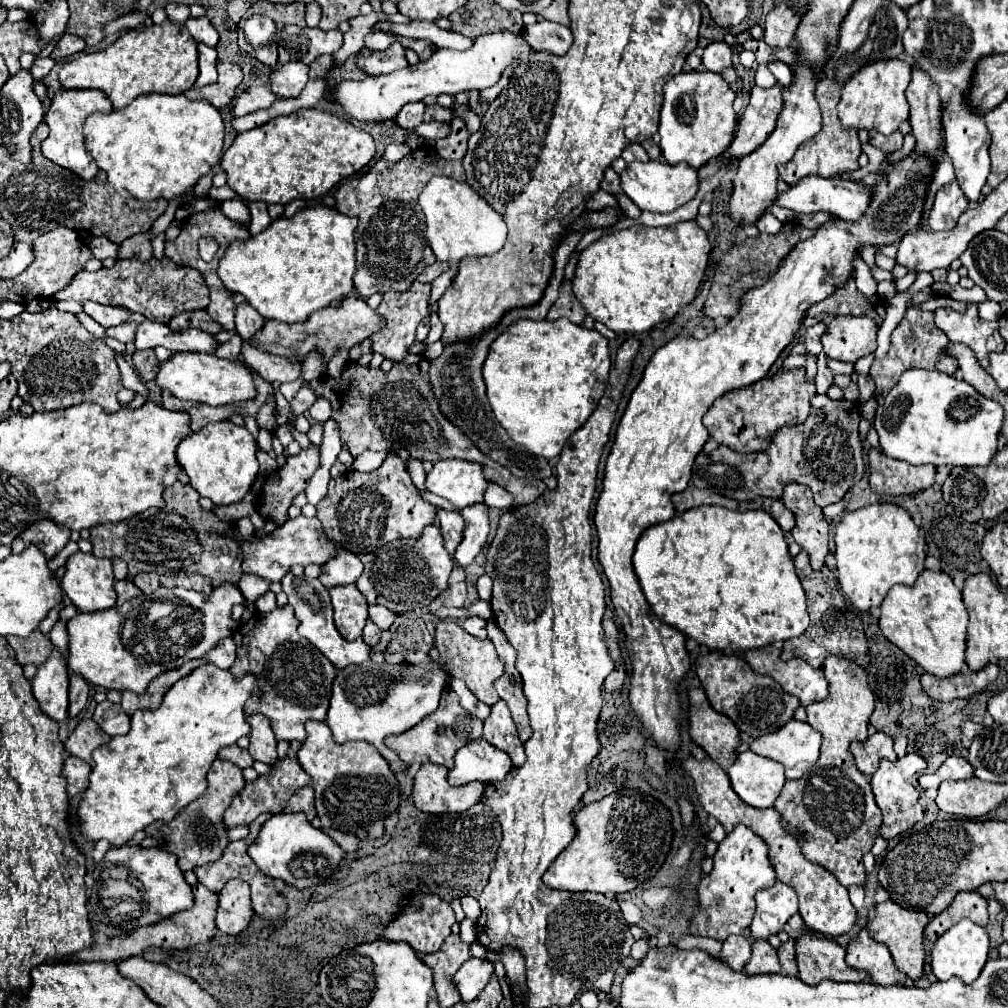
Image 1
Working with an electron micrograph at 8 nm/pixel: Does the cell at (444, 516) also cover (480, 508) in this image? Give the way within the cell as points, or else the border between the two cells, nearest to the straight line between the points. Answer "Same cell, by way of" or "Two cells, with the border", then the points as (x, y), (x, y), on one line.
Two cells, with the border (453, 558), (457, 547), (461, 544), (464, 537), (466, 527), (465, 520), (461, 517), (459, 511)

